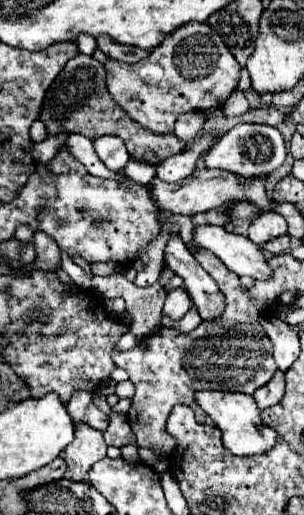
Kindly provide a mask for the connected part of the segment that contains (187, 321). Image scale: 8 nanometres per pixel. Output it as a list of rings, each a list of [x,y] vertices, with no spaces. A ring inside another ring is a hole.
[[[191,306],[189,308],[189,312],[181,318],[181,320],[169,320],[169,318],[163,318],[161,320],[161,324],[163,326],[171,326],[171,328],[177,328],[179,332],[191,332],[193,328],[197,328],[199,324],[201,324],[201,316],[199,316],[199,312],[197,312],[197,308],[195,306]]]

